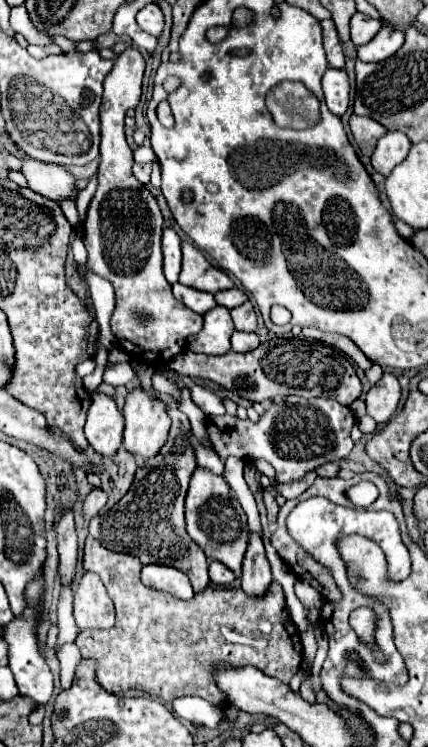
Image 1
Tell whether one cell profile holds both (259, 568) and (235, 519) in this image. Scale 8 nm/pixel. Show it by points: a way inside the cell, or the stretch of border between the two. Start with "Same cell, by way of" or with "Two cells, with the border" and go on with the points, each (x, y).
Two cells, with the border (240, 576), (240, 574), (242, 574), (242, 562), (248, 547), (250, 531)

